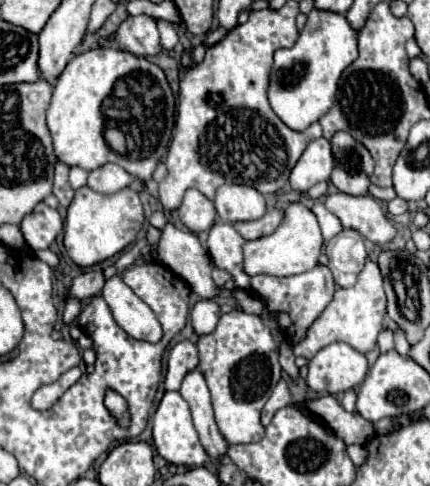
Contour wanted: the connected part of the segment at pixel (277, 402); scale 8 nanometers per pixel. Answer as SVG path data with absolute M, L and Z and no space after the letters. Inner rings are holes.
M280 380L278 386L276 386L276 390L274 390L274 394L272 394L270 400L266 402L266 406L262 408L262 424L268 426L270 420L272 420L272 416L274 416L278 410L282 410L282 408L286 408L286 406L290 406L290 404L292 404L292 398L290 398L290 392L288 392L288 386L286 386L284 380Z

